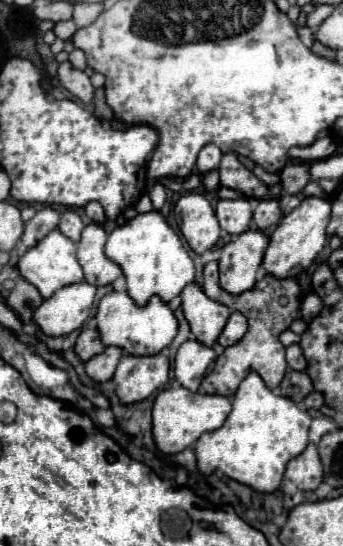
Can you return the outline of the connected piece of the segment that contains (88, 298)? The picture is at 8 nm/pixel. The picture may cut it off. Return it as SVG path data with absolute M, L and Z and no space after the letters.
M79 282L59 288L51 298L33 312L33 322L47 336L67 336L81 328L91 312L95 300L95 288L91 284Z

